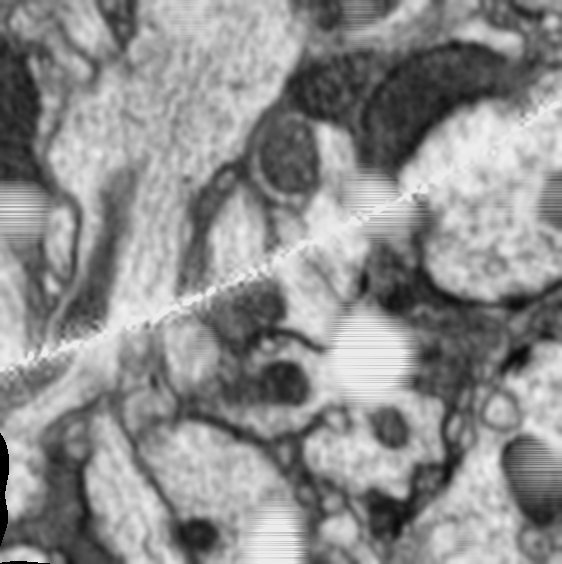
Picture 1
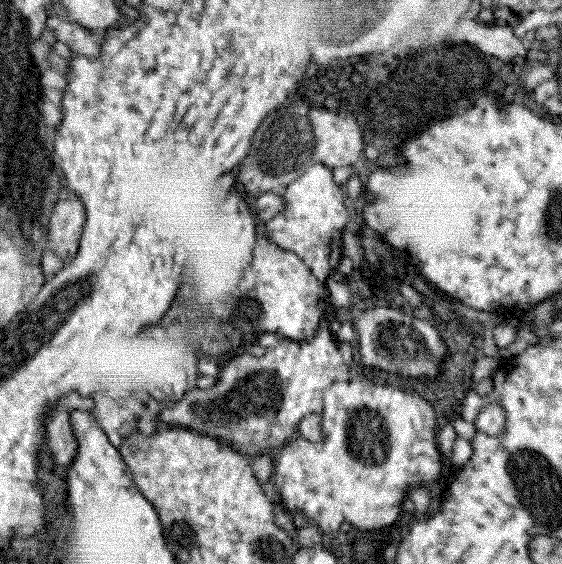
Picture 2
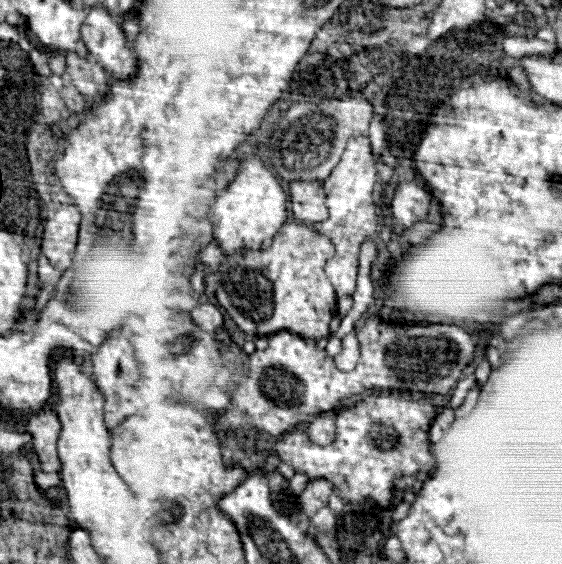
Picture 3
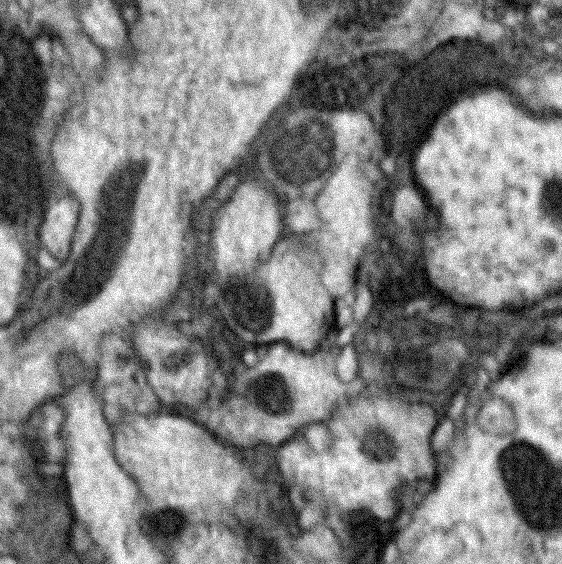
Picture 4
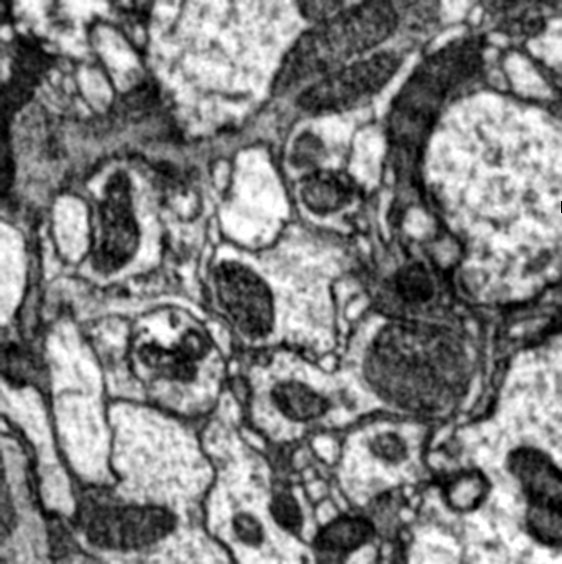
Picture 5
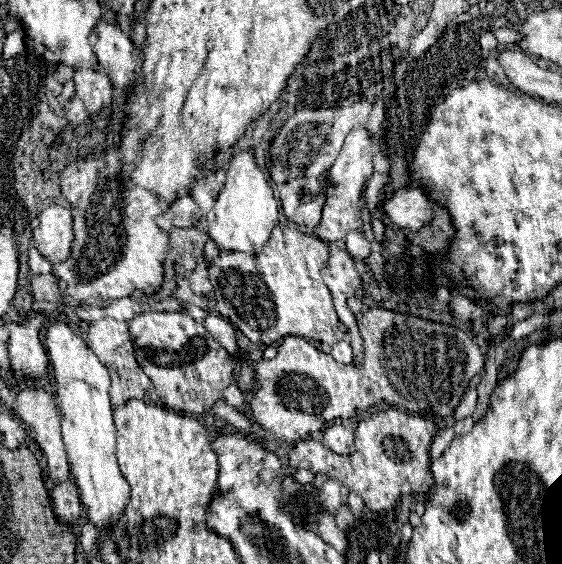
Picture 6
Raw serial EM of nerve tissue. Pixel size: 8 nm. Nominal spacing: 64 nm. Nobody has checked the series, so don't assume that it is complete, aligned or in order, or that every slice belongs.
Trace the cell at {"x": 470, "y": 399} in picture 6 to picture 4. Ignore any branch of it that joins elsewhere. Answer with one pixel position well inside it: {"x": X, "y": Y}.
{"x": 458, "y": 409}

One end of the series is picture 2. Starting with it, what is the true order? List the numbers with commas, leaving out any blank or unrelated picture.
2, 1, 4, 3, 6, 5

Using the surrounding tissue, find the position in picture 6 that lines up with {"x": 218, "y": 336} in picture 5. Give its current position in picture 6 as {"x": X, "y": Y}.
{"x": 225, "y": 335}

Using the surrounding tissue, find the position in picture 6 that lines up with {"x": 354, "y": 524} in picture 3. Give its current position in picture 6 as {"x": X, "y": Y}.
{"x": 369, "y": 536}

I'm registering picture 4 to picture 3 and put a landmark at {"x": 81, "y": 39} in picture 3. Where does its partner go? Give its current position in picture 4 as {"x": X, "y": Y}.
{"x": 82, "y": 29}

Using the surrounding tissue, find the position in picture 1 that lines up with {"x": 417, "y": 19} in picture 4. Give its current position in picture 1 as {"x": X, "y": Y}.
{"x": 408, "y": 20}

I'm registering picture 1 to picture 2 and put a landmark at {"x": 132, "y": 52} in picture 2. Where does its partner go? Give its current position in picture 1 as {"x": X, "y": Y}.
{"x": 121, "y": 63}

